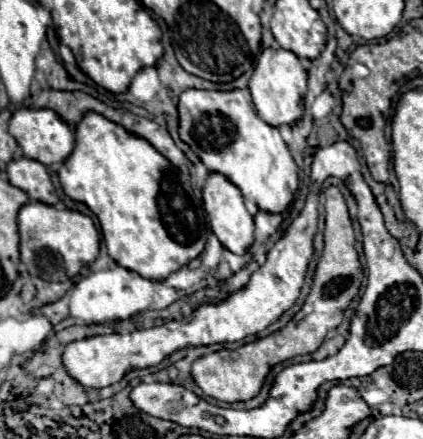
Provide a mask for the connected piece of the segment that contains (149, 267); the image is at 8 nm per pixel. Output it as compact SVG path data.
M87 113L77 125L77 145L67 161L59 169L61 187L73 201L85 203L101 223L102 238L111 259L117 265L139 273L149 281L163 281L171 273L179 271L191 259L199 257L207 241L207 221L201 205L193 197L191 183L179 169L171 167L159 151L145 139L139 139L119 127L117 123L103 119L99 113Z

